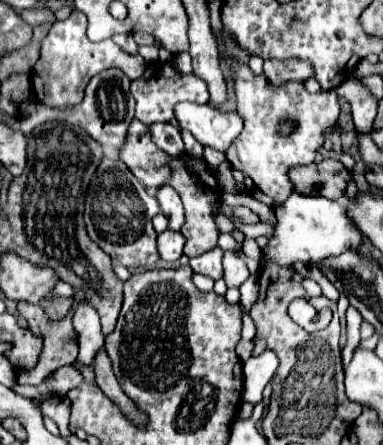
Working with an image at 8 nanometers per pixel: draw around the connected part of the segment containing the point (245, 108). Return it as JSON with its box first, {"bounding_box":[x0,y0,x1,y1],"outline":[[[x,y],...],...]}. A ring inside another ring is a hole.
{"bounding_box":[227,65,339,207],"outline":[[[235,65],[235,93],[237,93],[237,111],[245,119],[241,135],[231,143],[227,159],[233,169],[239,169],[245,175],[247,193],[263,201],[269,207],[277,207],[293,193],[293,183],[287,171],[295,165],[313,163],[317,157],[315,149],[323,145],[325,127],[335,125],[339,117],[339,103],[335,91],[317,91],[307,93],[301,81],[291,81],[283,87],[269,85],[265,75],[255,77],[247,65]],[[285,119],[291,119],[295,129],[291,135],[281,135],[279,127]]]}

